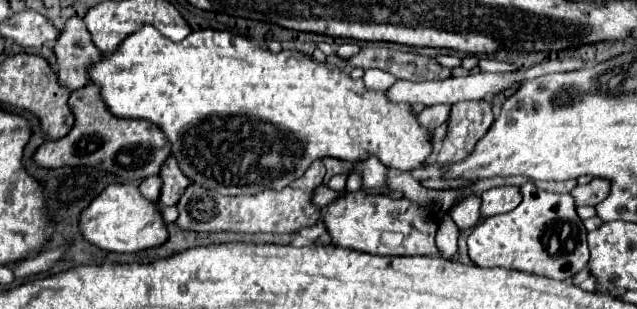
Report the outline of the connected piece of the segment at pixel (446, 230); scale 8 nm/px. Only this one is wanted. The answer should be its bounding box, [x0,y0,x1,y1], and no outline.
[437,216,459,258]

